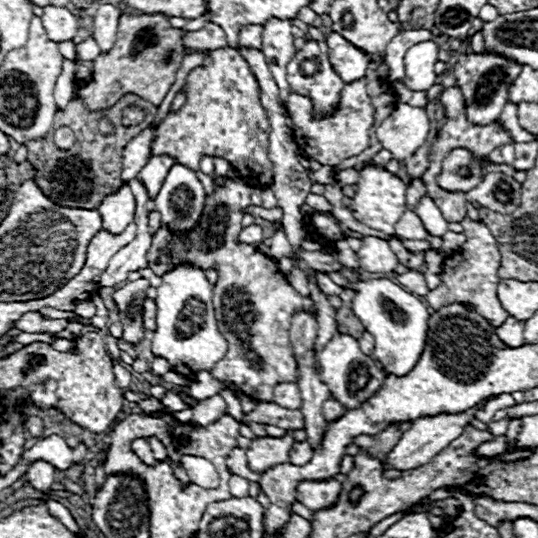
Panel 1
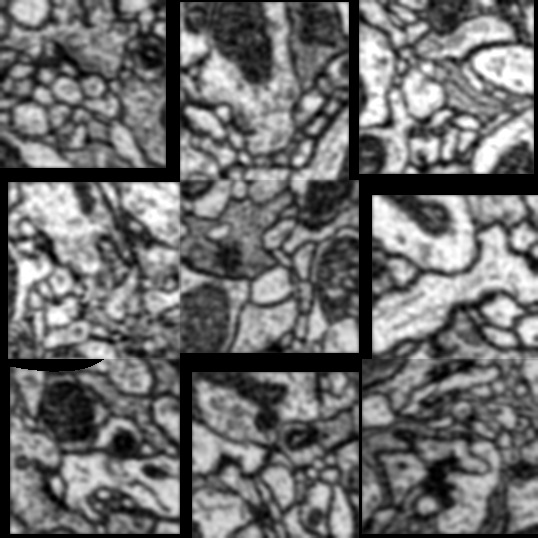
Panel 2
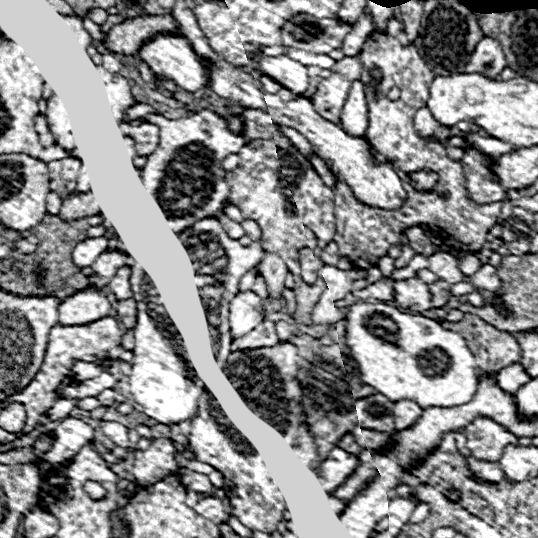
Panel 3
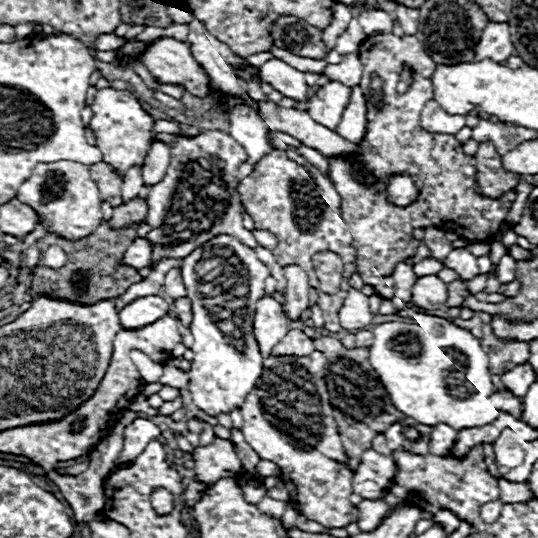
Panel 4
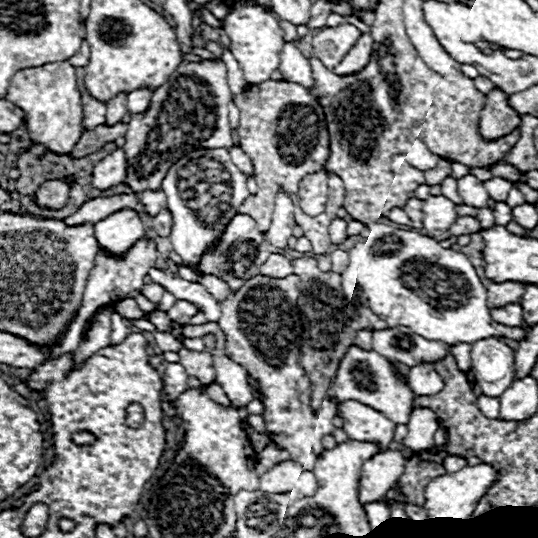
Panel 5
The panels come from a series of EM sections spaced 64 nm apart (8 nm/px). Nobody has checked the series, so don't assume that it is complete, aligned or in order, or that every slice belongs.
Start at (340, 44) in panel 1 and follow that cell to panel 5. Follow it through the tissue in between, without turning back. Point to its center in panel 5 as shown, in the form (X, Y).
(356, 61)

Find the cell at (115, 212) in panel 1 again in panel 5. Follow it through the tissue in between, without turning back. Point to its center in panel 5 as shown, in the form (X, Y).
(116, 234)

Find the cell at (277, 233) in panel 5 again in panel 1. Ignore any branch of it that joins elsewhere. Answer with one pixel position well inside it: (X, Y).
(252, 301)

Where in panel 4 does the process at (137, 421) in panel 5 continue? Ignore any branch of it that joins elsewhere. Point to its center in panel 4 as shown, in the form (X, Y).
(163, 501)

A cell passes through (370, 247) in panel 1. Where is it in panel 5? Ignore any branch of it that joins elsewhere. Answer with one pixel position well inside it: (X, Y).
(438, 212)

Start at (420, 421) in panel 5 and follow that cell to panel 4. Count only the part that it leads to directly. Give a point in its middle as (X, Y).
(447, 519)

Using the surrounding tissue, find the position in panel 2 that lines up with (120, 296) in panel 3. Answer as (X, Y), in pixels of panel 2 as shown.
(298, 279)

